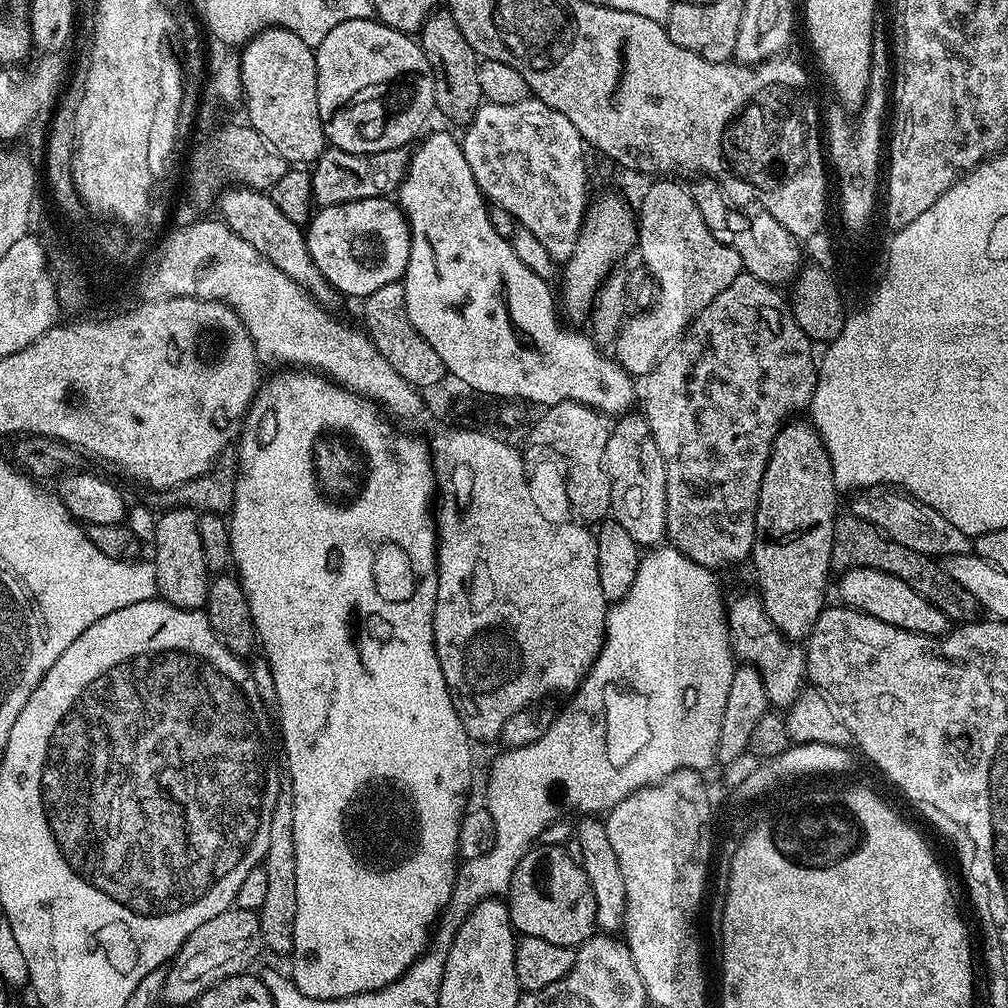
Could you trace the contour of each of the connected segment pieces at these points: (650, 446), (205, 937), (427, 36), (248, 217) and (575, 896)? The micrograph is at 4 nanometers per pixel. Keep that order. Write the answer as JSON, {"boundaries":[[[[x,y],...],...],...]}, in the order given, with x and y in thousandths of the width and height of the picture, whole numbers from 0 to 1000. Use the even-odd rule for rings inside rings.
{"boundaries":[[[[627,407],[606,422],[599,467],[605,480],[605,512],[621,525],[632,542],[651,542],[661,532],[661,466],[642,417]]],[[[231,899],[220,907],[212,907],[208,915],[200,915],[200,919],[196,919],[196,923],[185,931],[179,943],[166,957],[162,995],[187,996],[189,992],[190,995],[197,993],[198,987],[208,978],[220,974],[226,968],[245,965],[249,961],[246,959],[257,950],[261,940],[258,911],[254,905]]],[[[430,10],[421,19],[421,27],[415,33],[415,43],[431,73],[432,110],[438,111],[442,118],[449,119],[455,125],[463,125],[480,99],[478,85],[474,85],[476,60],[471,50],[466,42],[462,42],[458,30],[454,30],[454,22],[450,22],[443,10]]],[[[226,185],[218,191],[217,202],[217,217],[221,218],[228,228],[232,228],[232,232],[236,232],[236,236],[248,240],[248,244],[252,244],[252,248],[256,248],[256,252],[260,252],[260,256],[272,260],[272,264],[276,264],[276,268],[280,268],[285,274],[292,276],[292,280],[296,280],[296,284],[303,286],[316,302],[329,304],[329,301],[335,297],[333,287],[321,275],[319,268],[315,268],[315,264],[312,264],[312,256],[308,256],[303,227],[299,223],[288,220],[288,216],[284,216],[284,212],[280,212],[280,208],[276,208],[269,193],[252,187]]],[[[533,839],[525,843],[514,855],[508,868],[508,878],[502,886],[504,906],[508,912],[508,920],[516,929],[542,931],[542,935],[550,935],[550,938],[571,940],[580,937],[592,924],[591,896],[589,883],[585,883],[585,875],[579,866],[578,857],[567,853],[556,839]]]]}

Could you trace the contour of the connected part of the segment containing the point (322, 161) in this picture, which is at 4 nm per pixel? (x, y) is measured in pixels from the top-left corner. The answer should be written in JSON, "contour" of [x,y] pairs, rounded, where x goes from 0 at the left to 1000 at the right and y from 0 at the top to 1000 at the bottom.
{"contour":[[[322,146],[320,153],[308,167],[311,199],[317,206],[326,206],[332,202],[355,200],[359,196],[388,195],[405,172],[406,158],[407,151],[404,146],[363,153],[351,153],[340,151],[337,147]]]}

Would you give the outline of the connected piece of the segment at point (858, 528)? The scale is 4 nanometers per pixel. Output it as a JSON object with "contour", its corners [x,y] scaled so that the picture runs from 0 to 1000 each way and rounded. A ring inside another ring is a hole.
{"contour":[[[844,510],[830,511],[827,522],[827,538],[825,539],[825,558],[830,564],[866,563],[879,569],[887,569],[887,573],[895,573],[903,585],[911,585],[919,597],[923,597],[935,609],[938,609],[944,617],[963,617],[973,614],[974,604],[966,589],[960,588],[955,581],[950,581],[942,569],[926,553],[916,552],[913,548],[903,546],[882,532],[869,525],[862,516],[852,516]]]}

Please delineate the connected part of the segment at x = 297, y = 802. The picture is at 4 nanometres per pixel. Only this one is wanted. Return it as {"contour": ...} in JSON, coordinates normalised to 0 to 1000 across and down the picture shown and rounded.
{"contour":[[[278,367],[278,370],[276,370],[276,371],[275,371],[275,373],[270,373],[270,374],[268,374],[268,375],[267,375],[267,377],[266,377],[266,374],[265,374],[265,376],[263,376],[263,377],[262,377],[262,378],[261,378],[261,380],[259,380],[259,383],[258,383],[258,387],[257,387],[257,389],[255,389],[255,390],[254,390],[254,394],[253,394],[253,395],[252,395],[252,396],[251,396],[251,397],[250,397],[250,404],[249,404],[249,405],[247,405],[247,407],[246,407],[246,411],[245,411],[245,413],[243,413],[243,414],[242,414],[242,416],[241,416],[241,418],[240,418],[240,424],[239,424],[239,426],[238,426],[238,428],[237,428],[237,430],[236,430],[236,441],[237,441],[237,440],[238,440],[238,445],[236,445],[236,446],[235,446],[235,448],[234,448],[234,456],[235,456],[235,457],[234,457],[234,456],[233,456],[233,459],[234,459],[234,461],[233,461],[233,466],[234,466],[234,481],[233,481],[233,482],[232,482],[232,494],[231,494],[231,495],[230,495],[230,502],[229,502],[229,505],[228,505],[228,515],[227,515],[227,516],[226,516],[226,529],[227,529],[227,530],[228,530],[228,538],[229,538],[229,539],[230,539],[230,560],[231,560],[231,561],[232,561],[232,563],[235,563],[235,565],[234,565],[234,564],[233,564],[233,566],[234,566],[234,567],[235,567],[235,568],[236,568],[236,574],[237,574],[237,576],[238,576],[238,580],[239,580],[239,581],[240,581],[240,585],[241,585],[241,586],[242,586],[242,589],[243,589],[243,591],[244,591],[244,597],[245,597],[245,598],[246,598],[246,601],[247,601],[247,603],[248,603],[248,609],[249,609],[249,610],[250,610],[250,620],[251,620],[251,621],[253,621],[253,623],[254,623],[254,635],[255,635],[255,636],[256,636],[256,643],[257,643],[257,646],[258,646],[258,647],[259,647],[259,648],[260,648],[260,650],[261,650],[261,652],[262,652],[262,654],[263,654],[263,655],[265,655],[265,657],[266,657],[266,660],[267,660],[267,661],[268,661],[268,669],[269,669],[269,670],[270,670],[270,672],[271,672],[271,673],[272,673],[272,685],[273,685],[273,686],[274,686],[274,688],[273,688],[273,691],[272,691],[272,697],[274,697],[274,698],[275,698],[275,700],[276,700],[276,701],[278,701],[278,730],[279,730],[279,732],[280,732],[280,733],[282,733],[282,754],[283,754],[283,756],[284,756],[284,757],[286,757],[286,774],[287,774],[287,776],[288,776],[288,777],[290,777],[290,779],[288,779],[288,785],[289,785],[289,788],[290,788],[290,803],[291,803],[291,804],[292,804],[292,855],[293,855],[293,856],[294,856],[294,858],[293,858],[293,859],[292,859],[292,883],[293,883],[293,884],[294,884],[294,906],[293,906],[293,907],[292,907],[292,935],[291,935],[291,936],[290,936],[290,942],[289,942],[289,945],[288,945],[288,951],[290,951],[290,964],[289,964],[289,963],[288,963],[288,971],[289,971],[289,972],[290,972],[290,973],[291,973],[291,974],[292,974],[292,975],[293,975],[293,976],[294,976],[294,980],[295,980],[295,981],[296,981],[296,982],[300,982],[300,986],[304,986],[304,987],[305,987],[305,988],[307,988],[307,989],[308,989],[308,990],[312,990],[312,991],[313,991],[313,992],[338,992],[338,991],[339,991],[339,990],[347,990],[347,989],[348,989],[348,988],[354,988],[354,987],[355,987],[355,986],[363,986],[363,985],[364,985],[364,984],[374,984],[374,982],[376,982],[376,981],[377,981],[377,980],[382,980],[382,978],[383,978],[383,977],[384,977],[384,976],[390,976],[390,975],[391,975],[391,973],[392,973],[392,972],[394,972],[394,971],[395,971],[395,969],[396,969],[396,968],[398,968],[398,966],[400,966],[400,964],[402,964],[402,963],[403,963],[403,961],[405,961],[405,960],[406,960],[406,958],[408,958],[408,957],[409,957],[409,955],[410,955],[410,954],[412,954],[412,953],[413,953],[413,952],[415,952],[415,951],[416,951],[416,950],[417,950],[417,948],[418,948],[418,946],[419,946],[419,945],[420,945],[420,944],[422,944],[422,942],[423,942],[423,941],[424,941],[424,939],[425,939],[425,938],[426,938],[426,936],[427,936],[427,930],[428,930],[428,928],[429,928],[429,926],[430,926],[430,924],[431,924],[431,918],[432,918],[432,917],[433,917],[433,916],[434,916],[434,914],[436,914],[436,911],[437,911],[437,906],[438,906],[438,905],[439,905],[439,904],[440,904],[440,902],[441,902],[441,901],[443,901],[443,900],[444,900],[444,892],[446,892],[446,891],[447,891],[447,890],[448,890],[448,877],[449,877],[449,876],[450,876],[450,874],[451,874],[451,873],[452,873],[452,867],[453,867],[453,864],[454,864],[454,823],[455,823],[455,822],[456,822],[456,815],[457,815],[457,813],[459,813],[459,813],[460,813],[460,807],[461,807],[461,805],[462,805],[462,799],[460,799],[460,789],[462,789],[462,788],[463,788],[463,786],[464,786],[464,781],[466,781],[466,780],[467,780],[467,778],[468,778],[468,742],[470,742],[470,738],[469,738],[469,735],[467,735],[467,734],[465,734],[465,733],[464,733],[464,729],[463,729],[463,728],[462,728],[462,724],[461,724],[461,723],[460,723],[460,721],[459,721],[459,720],[458,720],[458,716],[457,716],[457,715],[456,715],[456,713],[455,713],[455,712],[454,712],[454,704],[450,704],[450,696],[449,696],[449,695],[448,695],[448,693],[447,693],[447,692],[446,692],[446,685],[445,685],[445,684],[444,684],[444,682],[443,682],[443,681],[442,681],[442,673],[441,673],[441,672],[440,672],[440,670],[439,670],[439,669],[438,669],[438,661],[438,661],[438,660],[437,660],[437,658],[436,658],[436,657],[435,657],[435,649],[434,649],[434,648],[433,648],[433,642],[432,642],[432,641],[431,641],[431,625],[430,625],[430,624],[429,624],[429,610],[430,610],[430,609],[431,609],[431,601],[432,601],[432,600],[433,600],[433,590],[434,590],[434,589],[435,589],[435,569],[434,569],[434,568],[433,568],[433,541],[434,541],[434,538],[433,538],[433,521],[432,521],[432,519],[431,519],[431,485],[432,485],[432,484],[433,484],[433,469],[432,469],[432,468],[430,468],[430,466],[429,466],[429,449],[428,449],[428,447],[427,447],[427,444],[426,444],[426,441],[425,441],[425,440],[424,440],[424,439],[422,439],[422,438],[421,438],[421,440],[420,440],[420,438],[419,438],[419,438],[417,438],[417,437],[412,437],[412,435],[411,435],[411,434],[409,434],[409,433],[404,433],[404,431],[403,431],[403,430],[401,430],[401,429],[392,429],[392,427],[391,427],[391,426],[389,426],[389,425],[388,425],[388,423],[387,423],[387,422],[385,422],[385,420],[387,420],[387,417],[386,417],[386,414],[385,414],[385,413],[384,413],[384,412],[382,412],[382,410],[381,410],[381,409],[380,409],[380,408],[379,408],[379,405],[378,405],[378,402],[376,402],[376,401],[372,401],[372,400],[371,400],[371,399],[370,399],[370,398],[369,398],[369,397],[363,397],[363,396],[361,396],[361,394],[360,394],[360,393],[355,393],[355,392],[353,392],[353,390],[351,390],[351,389],[348,389],[348,388],[347,388],[347,386],[346,386],[346,385],[338,385],[338,384],[337,384],[337,382],[336,382],[336,381],[330,381],[330,380],[329,380],[329,378],[328,378],[328,377],[326,377],[326,376],[324,376],[324,375],[322,375],[322,374],[320,374],[320,373],[318,373],[318,372],[316,372],[316,371],[314,371],[314,370],[313,370],[313,369],[311,369],[311,368],[309,368],[309,367]]]}

